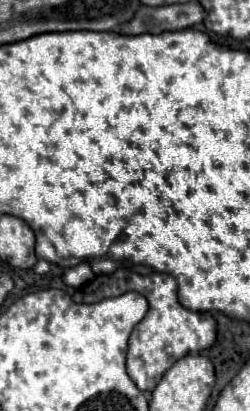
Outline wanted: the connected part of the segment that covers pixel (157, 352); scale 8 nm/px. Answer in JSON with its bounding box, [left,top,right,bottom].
[73,268,217,390]

